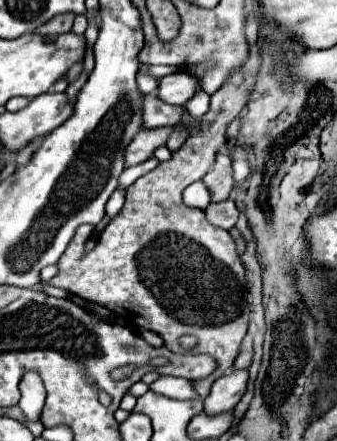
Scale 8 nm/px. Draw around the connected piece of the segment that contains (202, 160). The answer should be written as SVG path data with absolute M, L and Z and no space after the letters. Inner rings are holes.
M255 47L251 51L251 55L247 57L247 61L241 67L233 69L231 75L227 77L227 81L223 83L223 87L211 95L211 107L201 117L201 123L205 123L205 127L201 127L201 131L191 135L183 143L183 147L173 153L173 157L169 161L159 163L153 171L139 177L127 189L129 197L125 199L123 209L109 221L109 225L101 233L93 251L83 251L85 241L87 241L85 225L77 227L69 247L57 261L59 273L47 281L47 285L61 287L67 293L73 293L85 301L107 307L109 311L113 311L119 317L125 317L127 321L135 319L137 327L149 329L149 331L155 331L157 335L161 335L165 345L173 353L191 351L191 353L213 355L217 361L217 371L201 381L195 381L195 391L201 397L207 397L213 381L219 379L221 375L225 375L233 367L233 361L239 353L241 341L247 333L249 303L247 303L247 287L245 287L245 267L235 251L235 243L233 243L231 235L225 229L211 225L201 209L187 207L183 203L181 195L183 195L185 187L203 179L205 173L213 167L219 147L227 141L225 131L227 131L229 123L235 117L239 117L239 113L243 111L243 107L249 101L249 95L255 87L259 69L261 69L261 49ZM183 335L193 335L197 339L197 345L193 349L185 349L179 343L179 339Z

